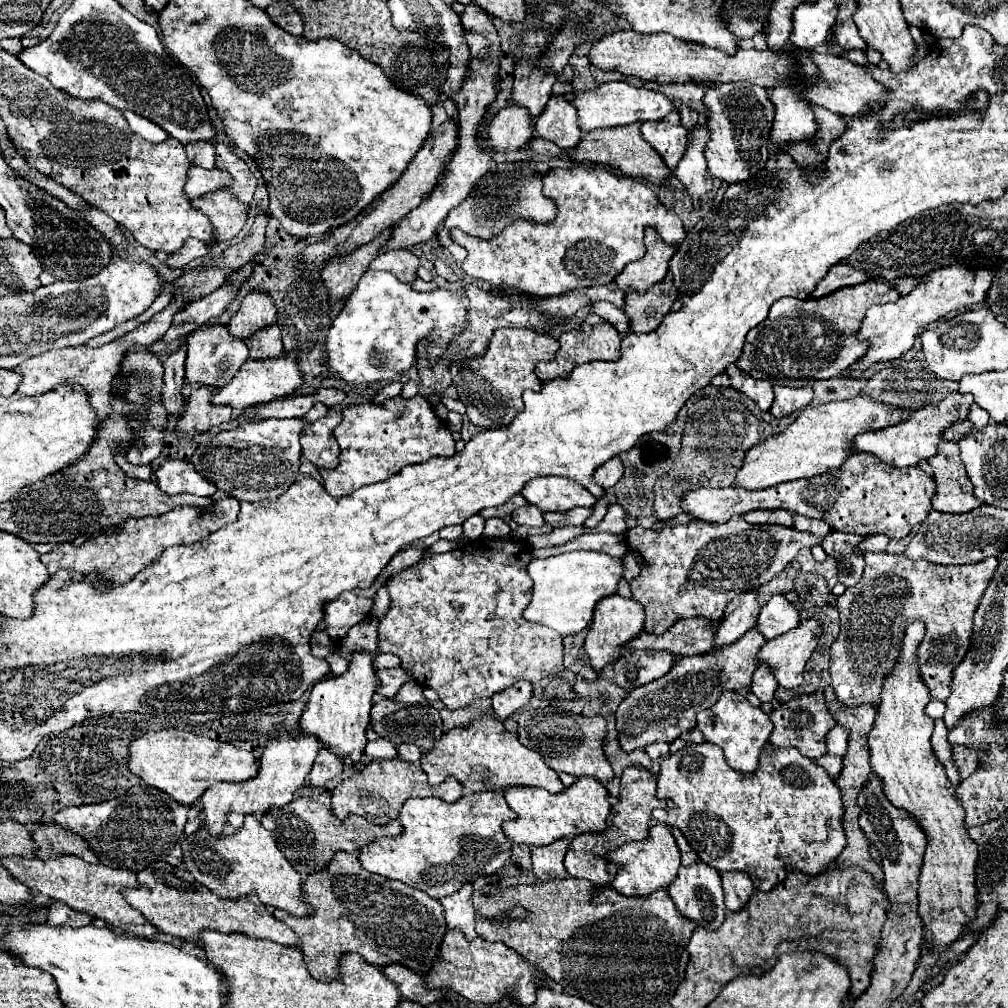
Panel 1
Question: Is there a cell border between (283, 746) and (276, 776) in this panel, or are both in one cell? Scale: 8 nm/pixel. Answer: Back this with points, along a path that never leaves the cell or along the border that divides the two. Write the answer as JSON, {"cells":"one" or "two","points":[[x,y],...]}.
{"cells":"one","points":[[288,762]]}

